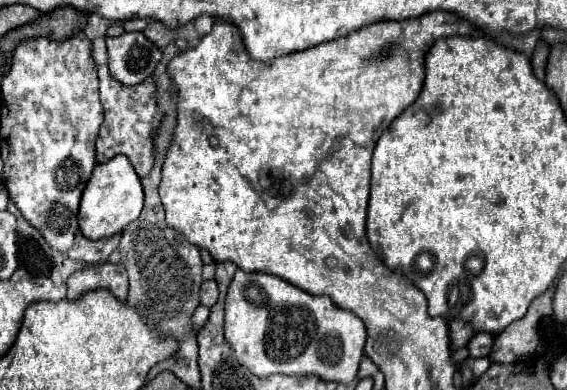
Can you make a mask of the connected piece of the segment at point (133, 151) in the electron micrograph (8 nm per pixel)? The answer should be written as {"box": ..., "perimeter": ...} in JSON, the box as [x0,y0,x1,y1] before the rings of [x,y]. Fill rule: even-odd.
{"box":[93,37,161,177],"perimeter":[[[99,37],[93,41],[93,59],[97,61],[99,69],[99,81],[101,81],[101,103],[105,109],[105,121],[97,135],[97,163],[105,163],[115,155],[125,155],[131,165],[135,167],[139,177],[145,177],[153,167],[153,145],[151,145],[151,133],[159,125],[161,113],[155,105],[155,83],[149,77],[147,81],[125,87],[117,83],[109,71],[107,71],[107,51],[105,51],[105,37]]]}

